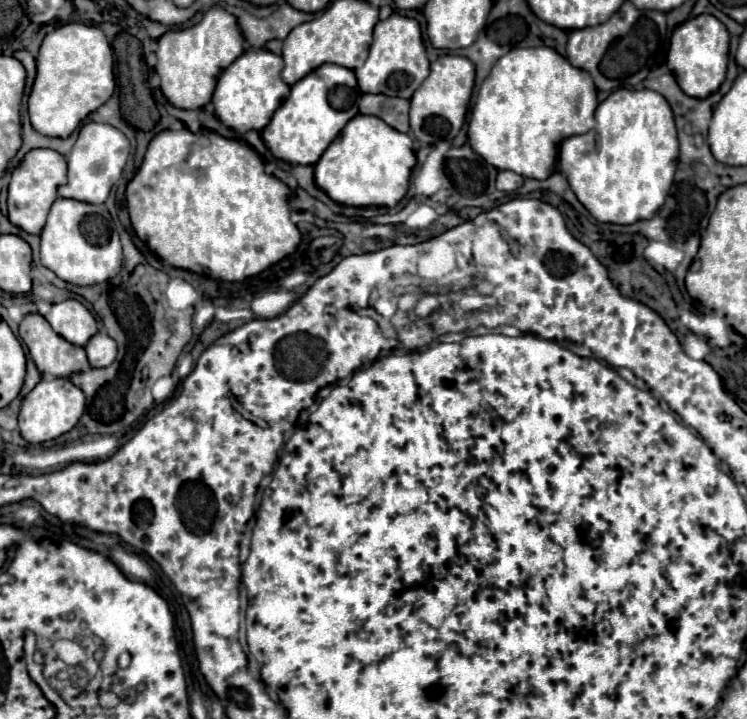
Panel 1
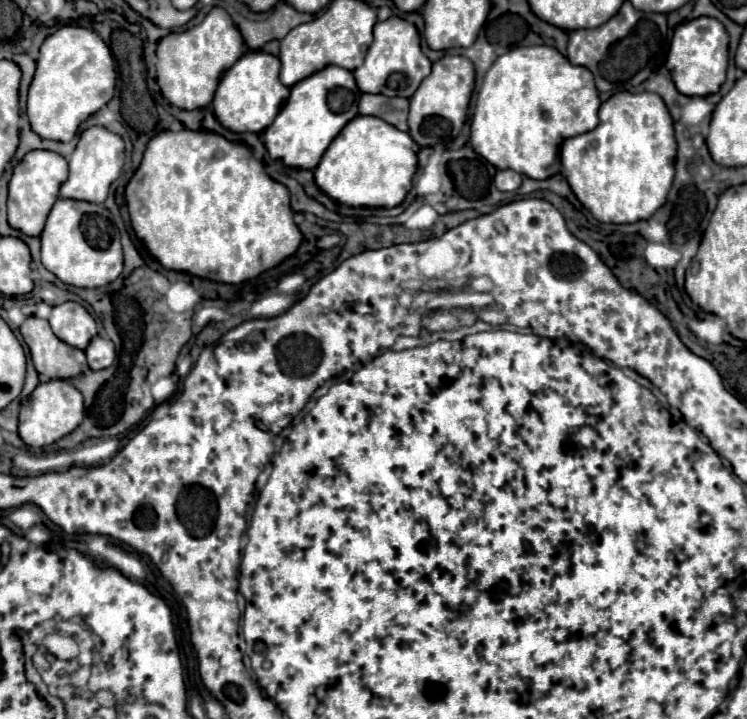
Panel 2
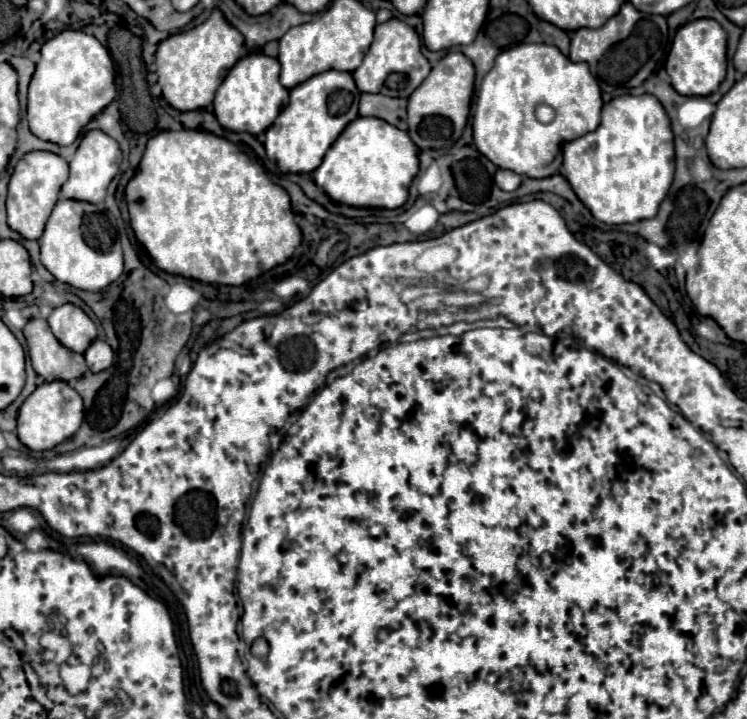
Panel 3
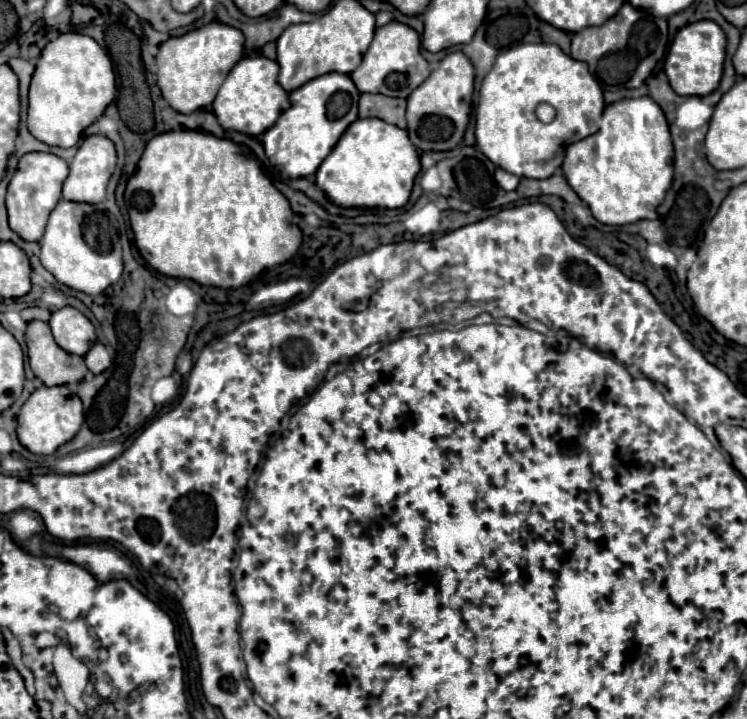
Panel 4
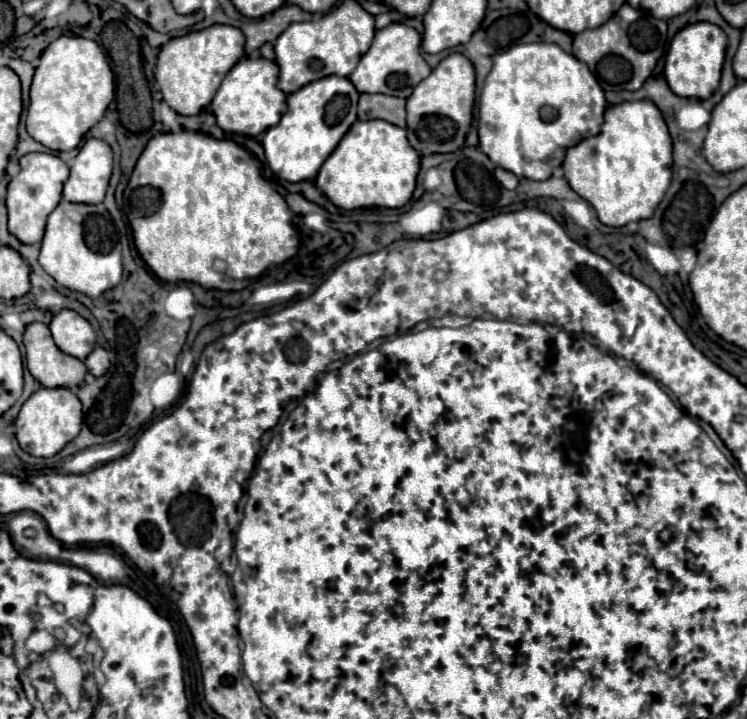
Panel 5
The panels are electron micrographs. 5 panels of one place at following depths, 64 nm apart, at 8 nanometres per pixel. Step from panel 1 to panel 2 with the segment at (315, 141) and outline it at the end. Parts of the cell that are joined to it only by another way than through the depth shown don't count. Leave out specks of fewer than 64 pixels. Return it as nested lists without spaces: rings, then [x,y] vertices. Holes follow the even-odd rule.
[[[328,66],[292,86],[290,98],[278,112],[276,120],[262,132],[268,154],[290,168],[316,168],[324,150],[340,130],[358,116],[360,90],[350,70]]]

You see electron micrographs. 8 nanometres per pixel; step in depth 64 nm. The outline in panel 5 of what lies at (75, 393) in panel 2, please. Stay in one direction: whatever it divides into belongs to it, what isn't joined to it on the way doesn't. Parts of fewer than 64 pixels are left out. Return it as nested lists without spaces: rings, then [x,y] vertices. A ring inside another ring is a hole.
[[[40,388],[22,406],[16,418],[16,438],[20,448],[32,456],[54,456],[70,440],[74,440],[82,426],[82,404],[68,388]]]

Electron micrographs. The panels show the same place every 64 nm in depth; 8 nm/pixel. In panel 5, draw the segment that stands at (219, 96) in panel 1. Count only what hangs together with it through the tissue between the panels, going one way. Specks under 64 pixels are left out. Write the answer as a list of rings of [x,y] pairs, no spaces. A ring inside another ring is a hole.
[[[242,58],[224,78],[212,100],[212,112],[218,120],[218,126],[224,132],[236,132],[244,136],[260,136],[268,128],[276,126],[280,116],[286,112],[286,94],[276,86],[278,68],[272,60],[266,58]]]

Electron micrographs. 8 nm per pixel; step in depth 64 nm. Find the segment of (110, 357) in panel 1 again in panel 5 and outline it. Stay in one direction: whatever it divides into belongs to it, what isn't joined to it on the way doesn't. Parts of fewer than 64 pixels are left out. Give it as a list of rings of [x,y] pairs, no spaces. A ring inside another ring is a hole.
[[[96,346],[96,348],[88,354],[88,358],[84,360],[84,364],[88,366],[90,374],[94,374],[94,376],[102,376],[102,374],[108,370],[108,366],[110,366],[108,352],[106,352],[102,346]]]

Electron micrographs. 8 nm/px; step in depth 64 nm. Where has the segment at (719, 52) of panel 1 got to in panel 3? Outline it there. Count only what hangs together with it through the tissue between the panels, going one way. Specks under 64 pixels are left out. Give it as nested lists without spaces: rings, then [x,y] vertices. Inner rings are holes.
[[[700,18],[678,28],[668,60],[666,72],[672,78],[672,86],[682,96],[708,96],[718,90],[726,76],[726,32],[710,18]]]

